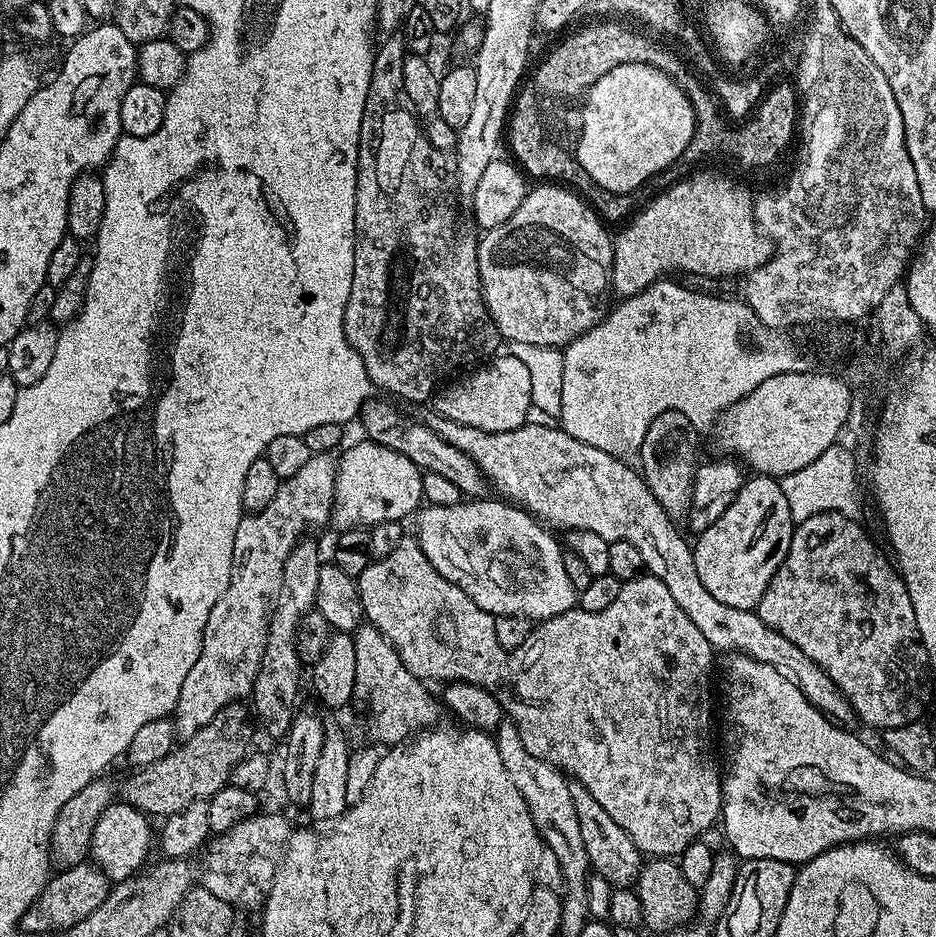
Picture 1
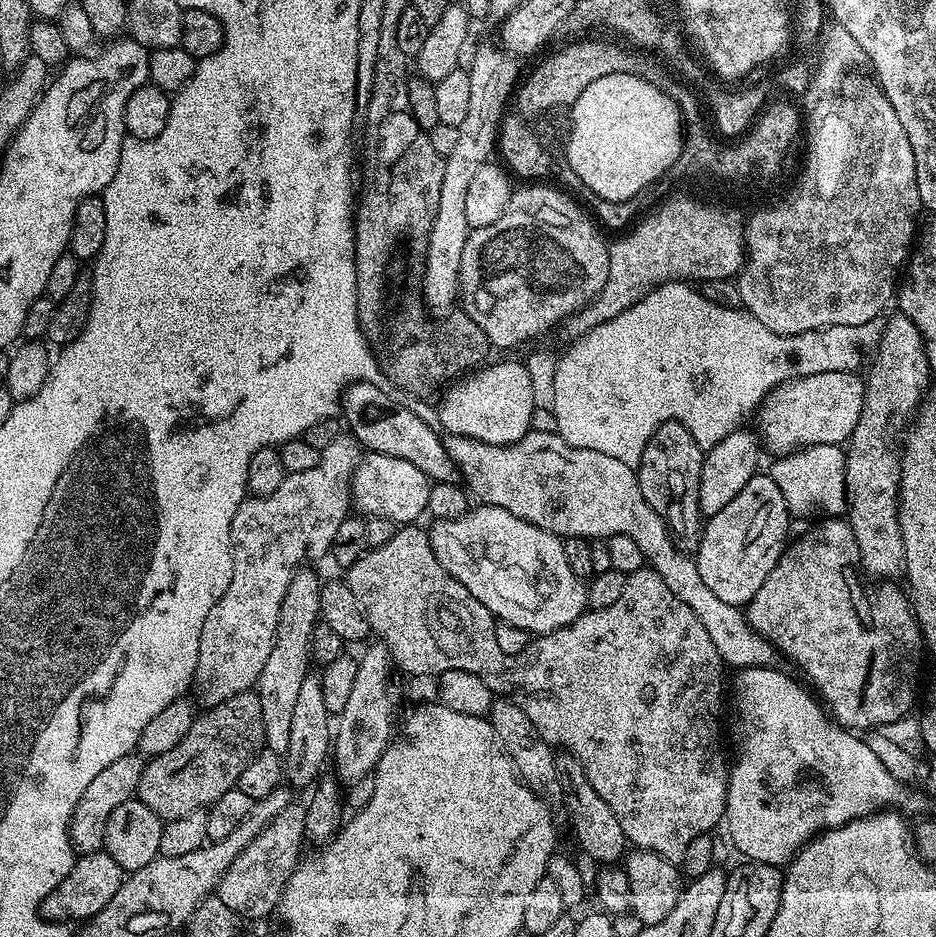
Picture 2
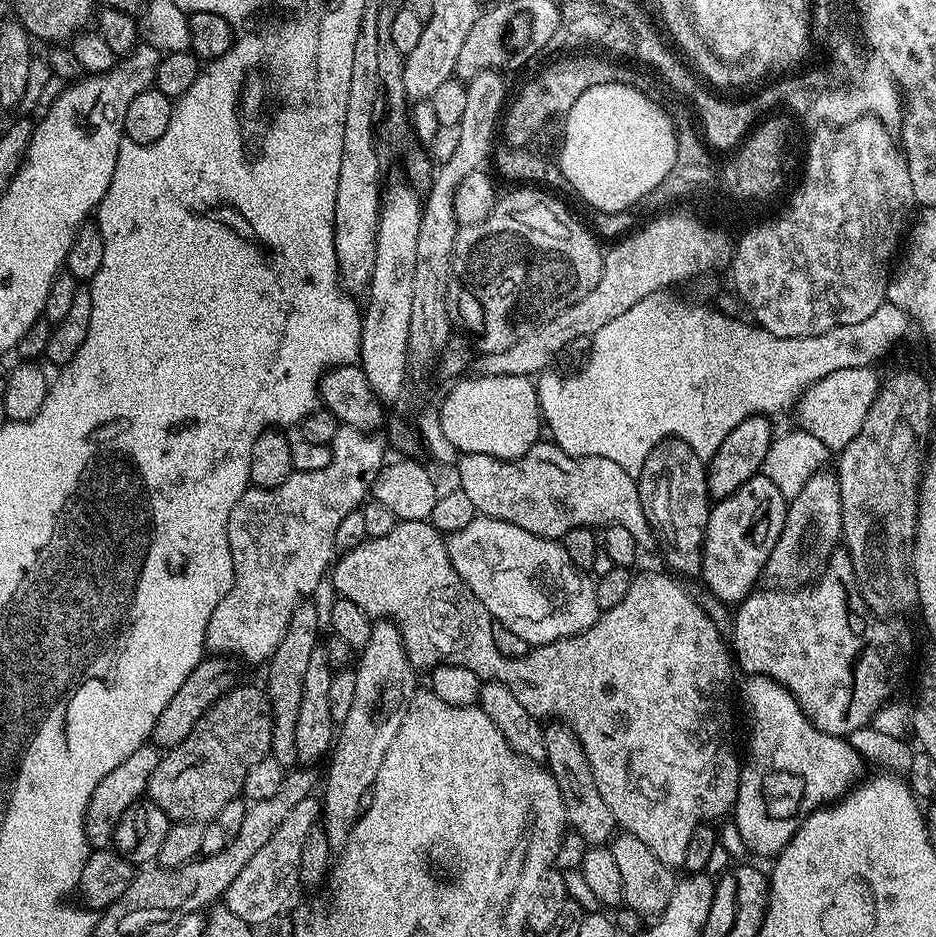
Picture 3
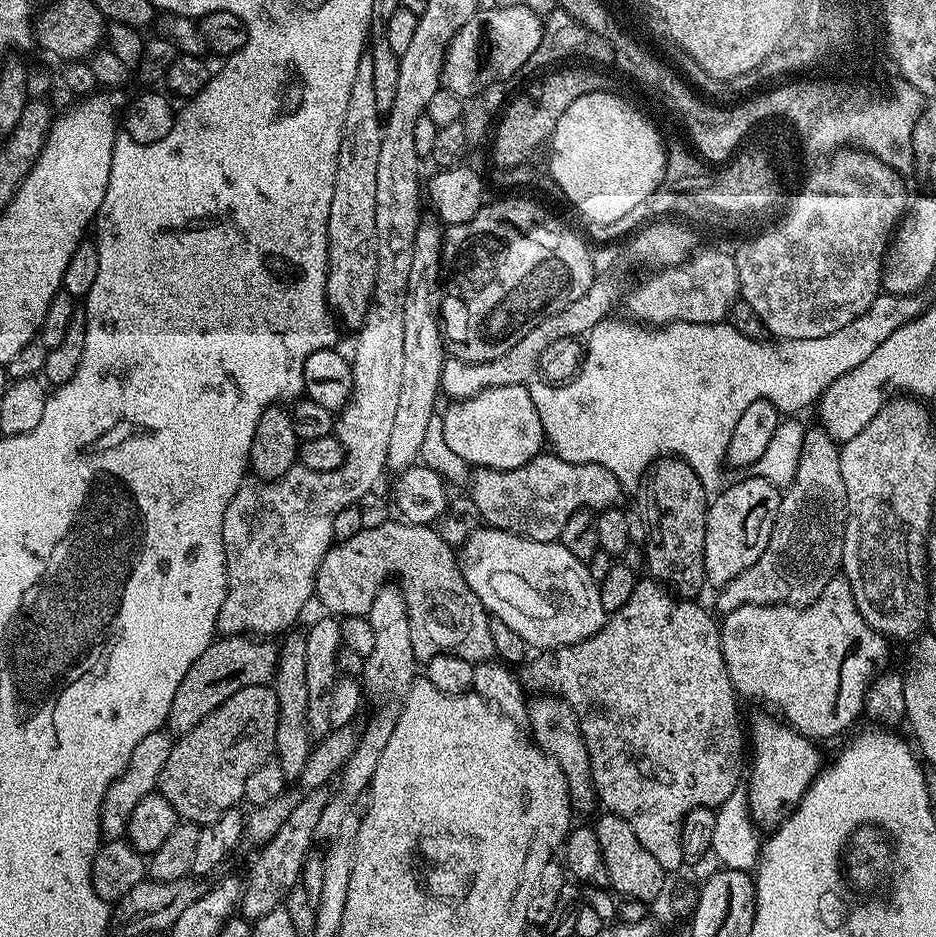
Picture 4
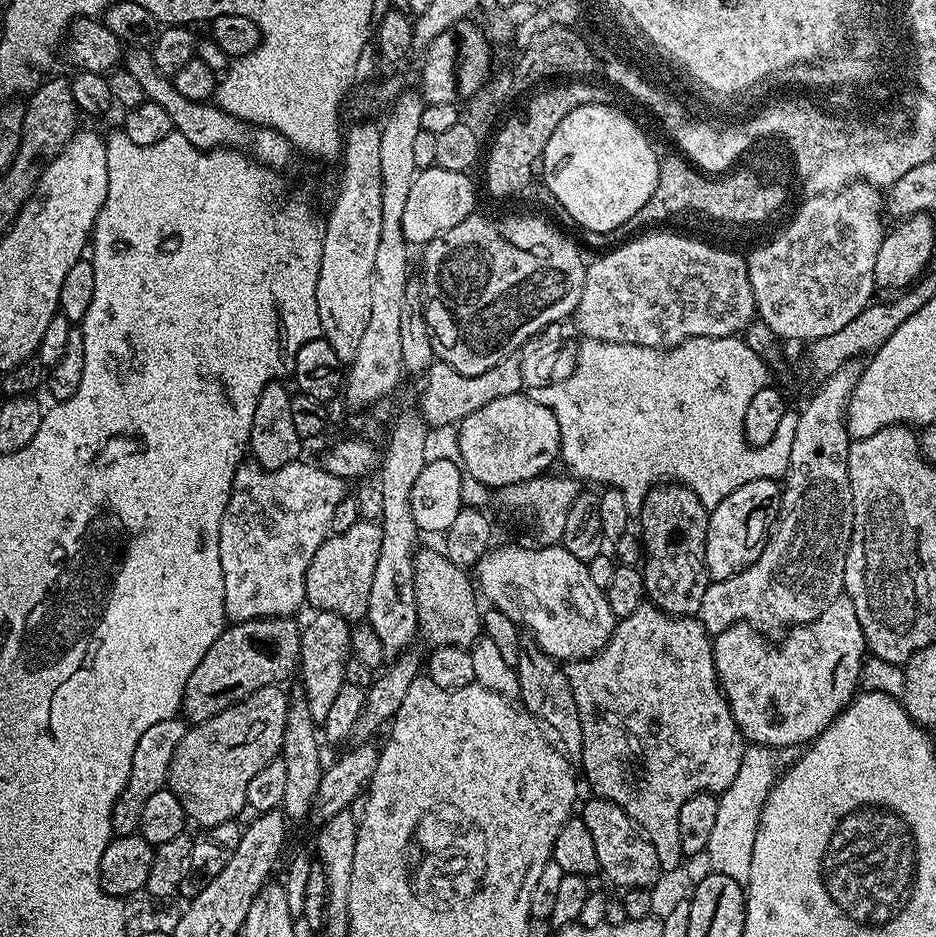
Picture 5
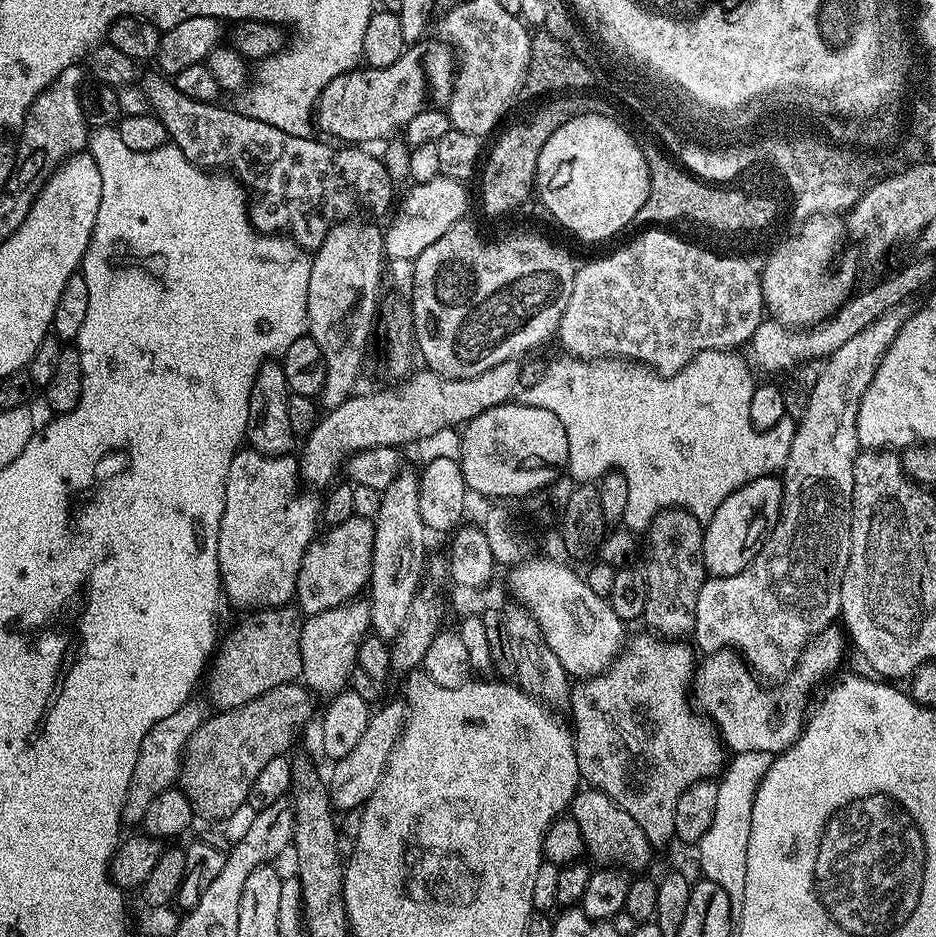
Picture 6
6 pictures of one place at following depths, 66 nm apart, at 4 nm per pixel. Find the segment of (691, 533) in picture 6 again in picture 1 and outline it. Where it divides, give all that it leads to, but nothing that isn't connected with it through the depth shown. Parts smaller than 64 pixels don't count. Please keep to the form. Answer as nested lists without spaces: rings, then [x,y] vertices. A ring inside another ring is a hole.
[[[662,410],[662,414],[658,414],[658,418],[650,422],[650,430],[646,430],[646,438],[638,453],[638,468],[650,494],[658,498],[668,517],[677,522],[687,517],[690,508],[694,474],[701,459],[700,436],[694,422],[690,422],[690,418],[682,414],[682,410]]]

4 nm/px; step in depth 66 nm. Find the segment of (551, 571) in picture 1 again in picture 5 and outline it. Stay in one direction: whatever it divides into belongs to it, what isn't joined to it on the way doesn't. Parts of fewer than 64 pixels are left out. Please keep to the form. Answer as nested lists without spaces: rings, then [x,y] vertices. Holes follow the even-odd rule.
[[[562,546],[531,547],[490,547],[474,566],[474,580],[482,596],[484,591],[495,611],[527,629],[540,649],[557,662],[582,660],[599,652],[612,637],[618,619],[610,610],[604,589],[594,584],[587,564],[574,558],[570,550]]]

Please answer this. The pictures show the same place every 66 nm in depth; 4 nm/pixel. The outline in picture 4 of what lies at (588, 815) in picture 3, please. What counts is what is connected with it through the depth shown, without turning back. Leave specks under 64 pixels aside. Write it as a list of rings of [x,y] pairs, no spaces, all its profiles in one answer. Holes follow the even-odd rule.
[[[551,694],[533,695],[528,704],[527,727],[532,728],[530,736],[536,747],[547,752],[554,762],[558,762],[562,774],[566,776],[573,809],[577,813],[592,811],[592,813],[595,813],[597,811],[595,808],[598,808],[598,801],[596,799],[596,788],[592,784],[590,754],[586,750],[584,735],[572,707],[561,696]]]

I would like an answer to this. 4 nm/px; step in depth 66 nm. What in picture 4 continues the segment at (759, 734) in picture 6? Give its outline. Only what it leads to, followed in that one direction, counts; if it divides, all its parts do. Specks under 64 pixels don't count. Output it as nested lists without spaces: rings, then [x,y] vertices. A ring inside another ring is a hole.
[[[842,574],[836,575],[812,604],[743,604],[732,612],[723,613],[719,625],[722,658],[737,697],[761,700],[780,708],[779,715],[788,727],[813,742],[828,740],[846,731],[862,716],[868,686],[888,660],[889,641],[864,621],[854,602],[850,582]]]

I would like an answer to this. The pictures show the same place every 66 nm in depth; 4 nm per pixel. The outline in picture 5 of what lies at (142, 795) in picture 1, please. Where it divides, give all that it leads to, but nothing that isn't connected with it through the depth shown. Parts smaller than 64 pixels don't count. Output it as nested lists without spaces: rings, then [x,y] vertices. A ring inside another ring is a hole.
[[[281,685],[262,687],[246,699],[232,704],[222,714],[215,715],[201,725],[189,727],[178,744],[178,749],[171,759],[168,771],[167,787],[182,803],[185,817],[200,824],[199,827],[209,828],[220,825],[231,819],[237,819],[239,813],[247,807],[246,789],[254,775],[274,759],[279,757],[282,737],[285,733],[286,710],[288,709],[287,691]]]

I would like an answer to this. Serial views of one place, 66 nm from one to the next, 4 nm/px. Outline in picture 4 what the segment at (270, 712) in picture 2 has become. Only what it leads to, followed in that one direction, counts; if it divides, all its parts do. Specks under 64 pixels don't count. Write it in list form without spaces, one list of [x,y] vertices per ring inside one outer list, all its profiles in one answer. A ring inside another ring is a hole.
[[[300,630],[293,631],[283,637],[283,644],[279,647],[280,661],[276,663],[274,689],[278,702],[277,738],[274,753],[275,763],[282,766],[285,781],[299,781],[302,768],[312,753],[314,737],[308,728],[306,718],[306,638]]]

